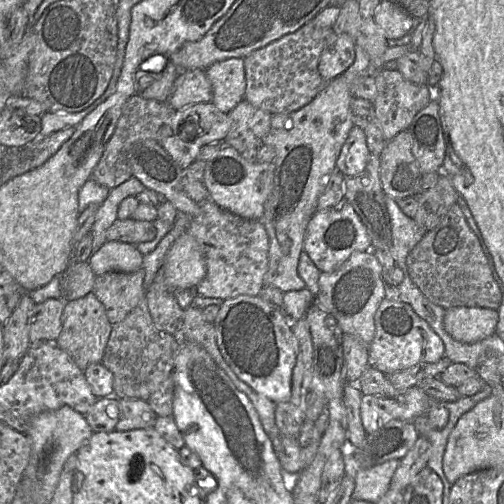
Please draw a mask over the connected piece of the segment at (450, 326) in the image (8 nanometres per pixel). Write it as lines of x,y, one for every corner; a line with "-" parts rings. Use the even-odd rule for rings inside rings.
453,307
445,309
445,331
462,343
475,343
496,332
498,312
481,307

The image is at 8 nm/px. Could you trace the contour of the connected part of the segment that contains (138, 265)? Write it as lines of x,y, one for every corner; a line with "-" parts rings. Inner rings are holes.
106,241
91,254
88,264
96,276
112,271
131,273
142,268
143,257
134,244

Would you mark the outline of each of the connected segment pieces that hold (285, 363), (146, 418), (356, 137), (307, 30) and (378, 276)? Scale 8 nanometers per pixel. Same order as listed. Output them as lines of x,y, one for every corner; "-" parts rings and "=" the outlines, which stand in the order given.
239,295
222,301
214,326
218,349
234,374
253,391
275,404
288,402
291,398
292,373
297,358
297,342
288,317
269,306
259,295
=
119,399
119,418
116,431
153,428
157,414
148,401
142,399
=
353,126
336,160
336,168
346,177
360,175
369,160
366,135
363,129
=
309,21
293,33
269,43
244,57
246,89
244,99
253,106
262,109
271,115
291,113
310,103
329,83
319,73
318,65
321,53
327,43
334,41
337,33
333,28
319,27
=
373,249
353,252
335,271
320,272
318,285
314,303
335,319
343,334
355,335
369,346
375,335
374,314
386,298
382,269

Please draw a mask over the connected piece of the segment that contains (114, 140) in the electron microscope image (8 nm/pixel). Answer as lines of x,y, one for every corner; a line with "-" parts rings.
133,95
124,105
115,130
108,140
103,154
93,169
90,178
99,184
115,188
131,178
132,172
127,163
128,151
133,144
143,140
158,140
158,132
176,110
168,102
159,102

